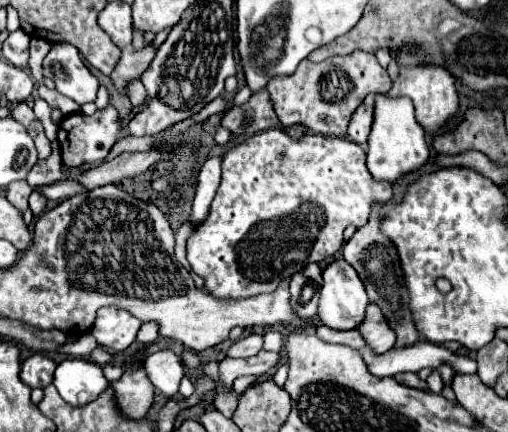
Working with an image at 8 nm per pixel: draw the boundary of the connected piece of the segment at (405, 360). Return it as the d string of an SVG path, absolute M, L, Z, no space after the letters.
M416 341L412 347L392 349L384 355L374 353L370 347L362 351L368 371L376 377L394 377L398 373L418 373L424 367L438 369L442 363L450 363L458 373L476 373L477 365L468 357L458 357L456 353L434 345L430 341Z

